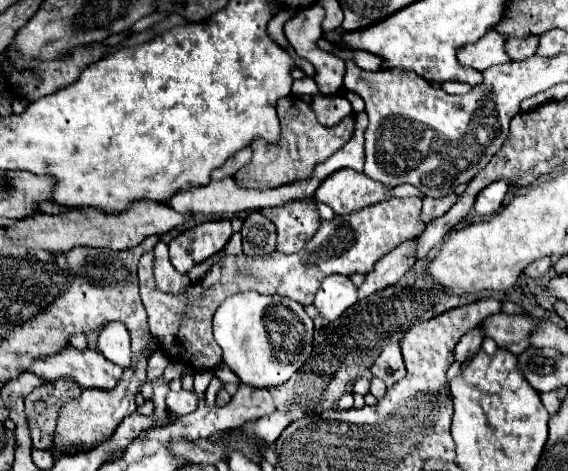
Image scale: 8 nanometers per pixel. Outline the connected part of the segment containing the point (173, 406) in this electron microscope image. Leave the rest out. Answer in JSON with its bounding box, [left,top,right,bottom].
[166,390,196,416]

